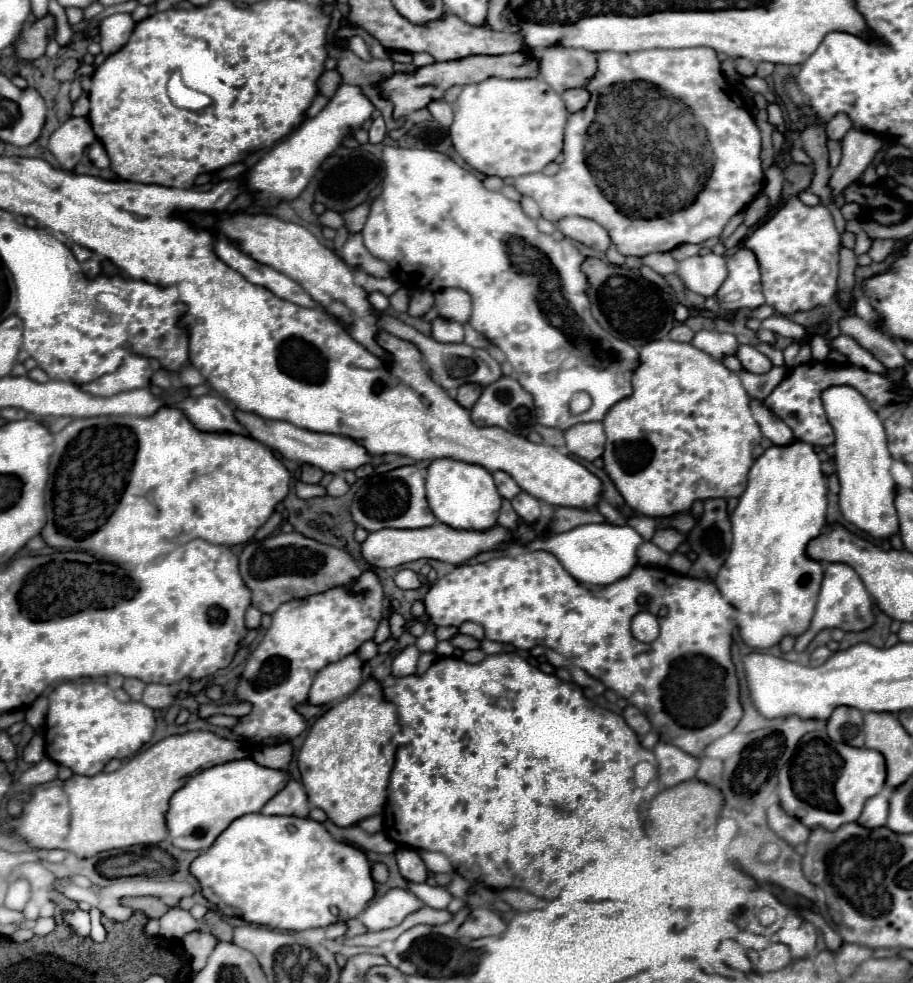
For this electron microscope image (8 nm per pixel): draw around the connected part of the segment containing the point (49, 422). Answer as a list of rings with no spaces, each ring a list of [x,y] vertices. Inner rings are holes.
[[[36,416],[36,420],[34,420],[34,422],[38,422],[38,424],[42,424],[42,426],[52,434],[52,446],[54,446],[54,434],[58,434],[60,430],[66,428],[66,426],[60,426],[60,428],[56,428],[56,432],[54,432],[54,424],[56,424],[56,420],[60,420],[60,418],[70,418],[70,416]]]

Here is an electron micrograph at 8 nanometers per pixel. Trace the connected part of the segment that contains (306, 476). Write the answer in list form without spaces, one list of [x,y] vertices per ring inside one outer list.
[[[304,464],[302,466],[302,474],[300,474],[302,482],[306,482],[306,484],[318,484],[322,476],[324,476],[324,472],[320,468],[316,468],[312,464]]]

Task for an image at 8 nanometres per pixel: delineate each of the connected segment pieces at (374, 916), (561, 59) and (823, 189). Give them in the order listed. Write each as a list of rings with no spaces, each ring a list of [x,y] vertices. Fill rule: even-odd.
[[[394,888],[386,892],[382,898],[378,898],[376,902],[368,904],[358,918],[364,922],[368,930],[376,932],[376,930],[398,926],[408,914],[418,912],[418,908],[422,908],[422,902],[412,892]]]
[[[546,48],[540,50],[540,78],[558,94],[570,88],[586,86],[598,70],[598,54],[580,48]]]
[[[824,124],[806,126],[806,130],[800,134],[800,142],[802,142],[806,154],[814,160],[814,168],[816,168],[816,174],[814,174],[810,192],[814,192],[822,200],[822,204],[832,210],[836,228],[840,232],[844,232],[846,220],[842,218],[840,208],[836,208],[836,204],[832,200],[832,188],[828,186],[830,176],[832,176],[832,168],[830,168],[830,162],[828,162],[828,146],[826,146],[826,140],[828,138],[826,138],[826,132],[824,132]]]

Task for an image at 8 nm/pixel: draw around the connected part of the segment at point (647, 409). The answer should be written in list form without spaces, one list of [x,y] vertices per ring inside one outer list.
[[[654,340],[640,348],[640,366],[632,376],[634,394],[614,404],[604,418],[604,470],[624,496],[626,504],[650,518],[668,518],[688,512],[694,500],[738,498],[746,490],[746,474],[754,462],[752,450],[762,432],[750,414],[750,398],[736,372],[692,344]]]

